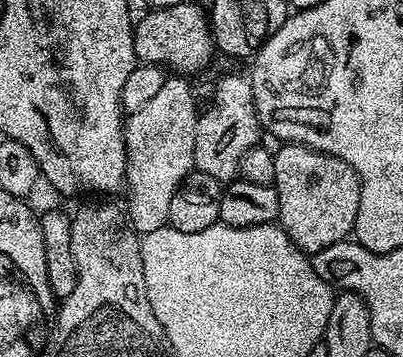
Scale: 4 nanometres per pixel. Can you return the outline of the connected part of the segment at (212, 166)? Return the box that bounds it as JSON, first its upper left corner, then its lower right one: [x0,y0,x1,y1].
[194,76,263,183]

